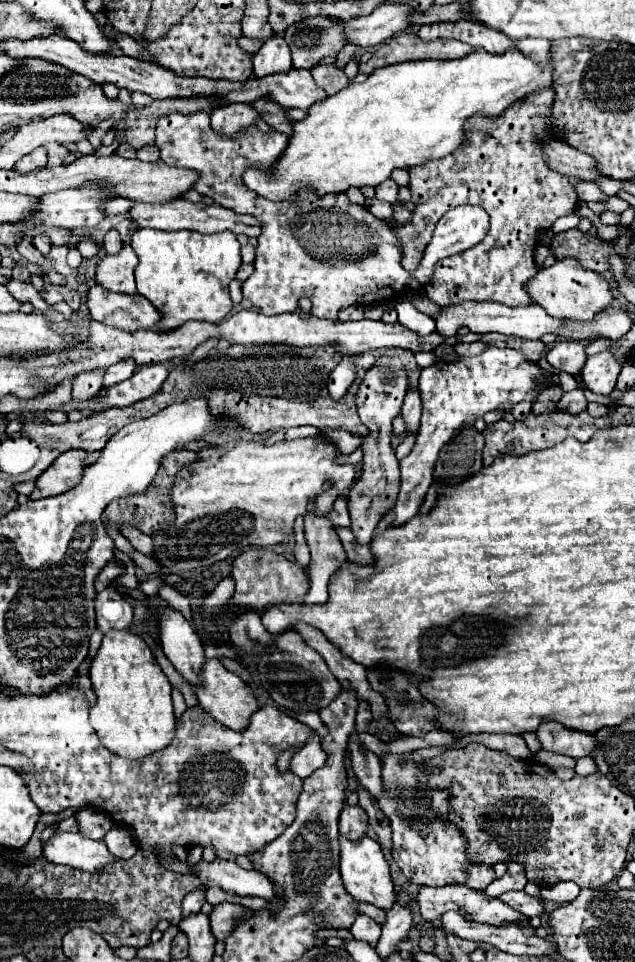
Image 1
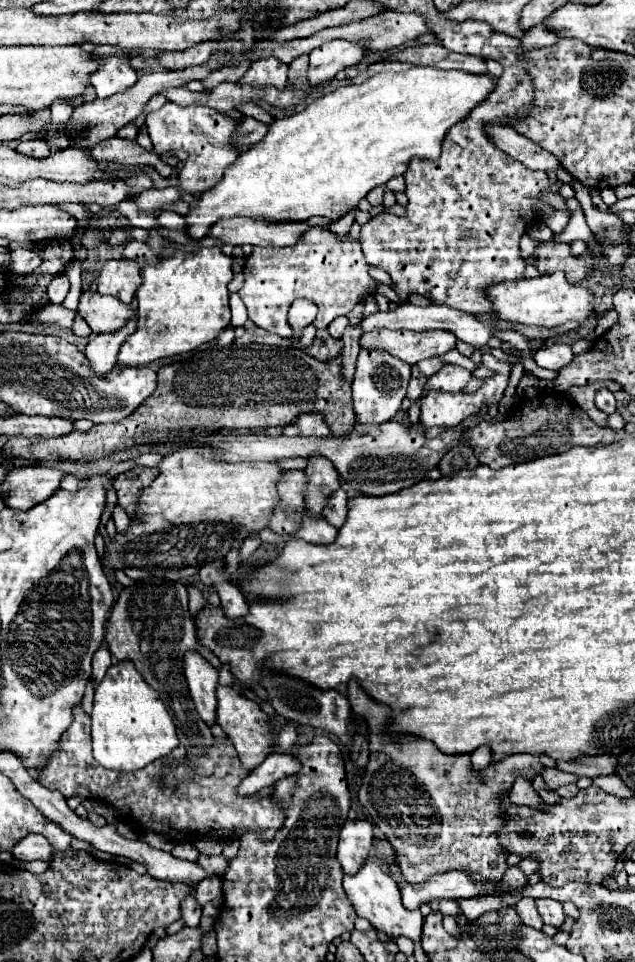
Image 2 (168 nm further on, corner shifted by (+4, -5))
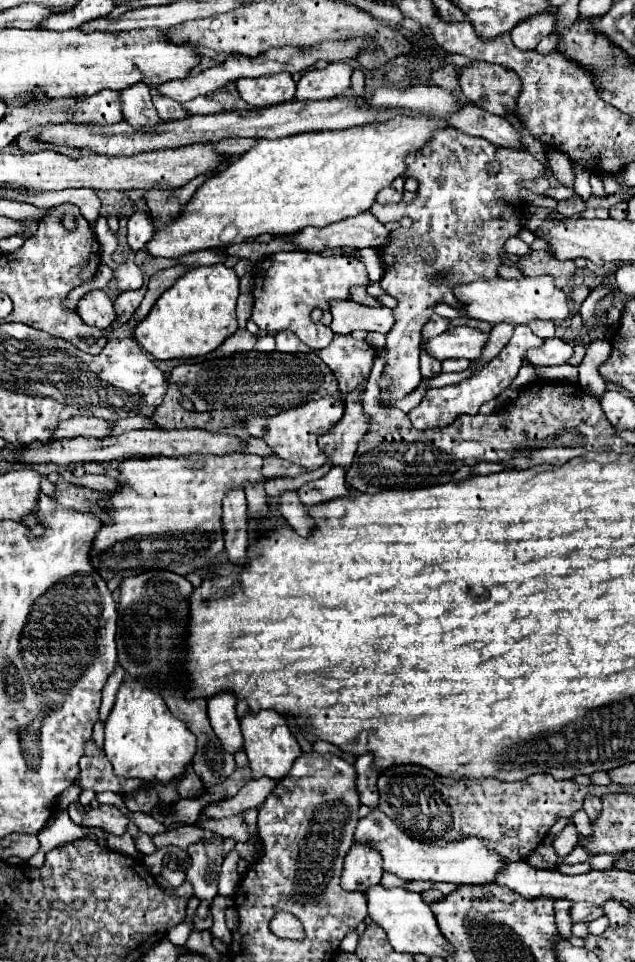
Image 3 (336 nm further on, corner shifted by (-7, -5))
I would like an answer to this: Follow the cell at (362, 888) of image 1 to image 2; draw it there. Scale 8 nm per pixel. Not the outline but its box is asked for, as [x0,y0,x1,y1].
[344,859,422,941]

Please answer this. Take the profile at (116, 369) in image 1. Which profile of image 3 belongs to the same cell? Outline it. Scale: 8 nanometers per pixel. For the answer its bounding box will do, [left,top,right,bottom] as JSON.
[135,263,239,361]

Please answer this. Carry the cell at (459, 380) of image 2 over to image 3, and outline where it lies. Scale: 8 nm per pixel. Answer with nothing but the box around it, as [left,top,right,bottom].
[475,323,513,367]

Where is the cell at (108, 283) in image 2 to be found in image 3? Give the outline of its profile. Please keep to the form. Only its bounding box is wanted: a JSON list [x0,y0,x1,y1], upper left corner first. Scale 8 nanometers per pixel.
[115,289,145,325]

